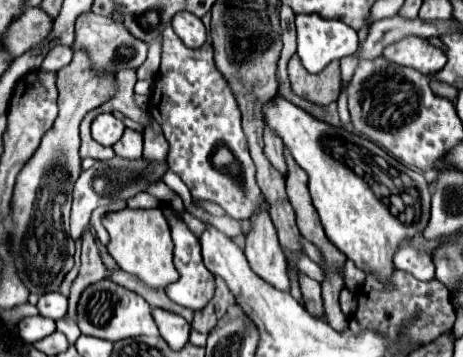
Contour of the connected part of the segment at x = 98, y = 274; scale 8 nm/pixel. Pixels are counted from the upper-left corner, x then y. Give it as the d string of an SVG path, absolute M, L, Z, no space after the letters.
M90 230L84 232L82 236L82 266L80 272L76 276L76 280L72 282L72 290L70 290L70 308L68 308L68 316L72 320L76 320L76 304L80 300L80 294L94 282L100 282L102 278L106 278L106 266L102 264L102 258L98 254L96 242L90 234Z

